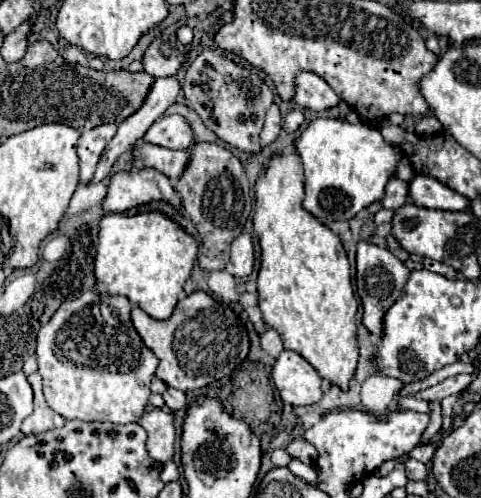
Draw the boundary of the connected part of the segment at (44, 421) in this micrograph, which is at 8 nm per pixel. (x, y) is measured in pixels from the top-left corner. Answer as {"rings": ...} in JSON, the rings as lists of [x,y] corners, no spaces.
{"rings":[[[38,373],[28,375],[28,381],[34,389],[34,413],[22,423],[22,433],[30,435],[30,433],[44,433],[48,429],[56,429],[64,425],[64,417],[60,417],[56,411],[52,411],[48,407],[48,403],[44,401],[42,395],[42,377]]]}

